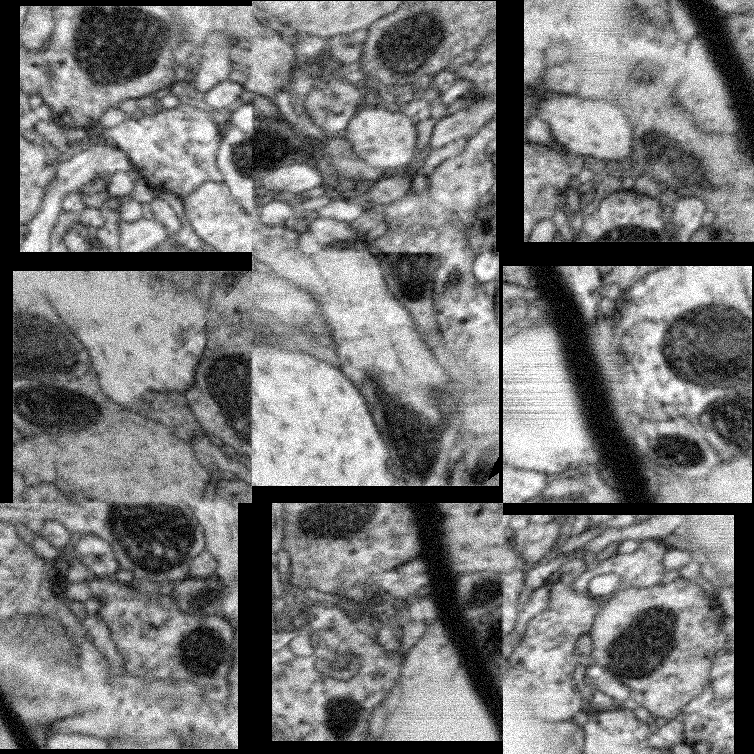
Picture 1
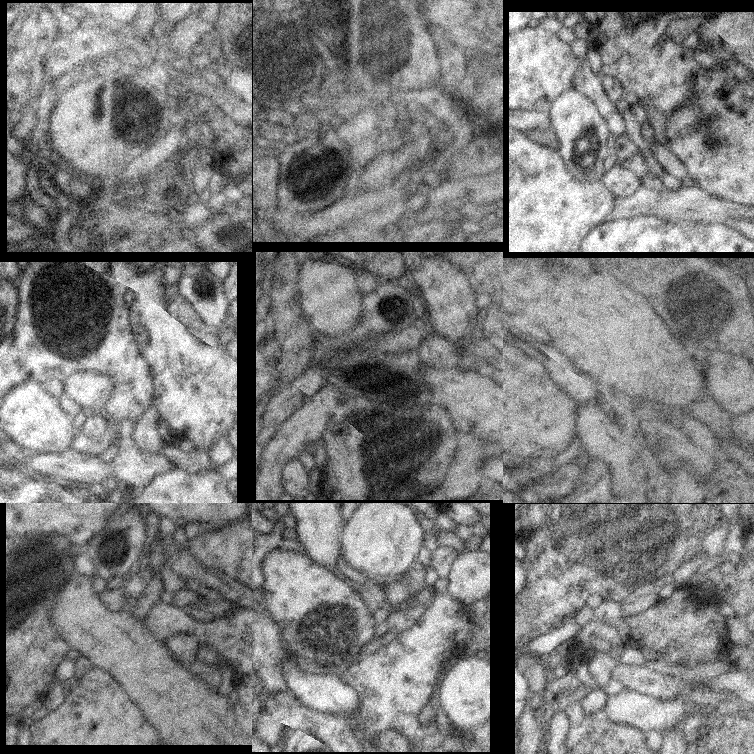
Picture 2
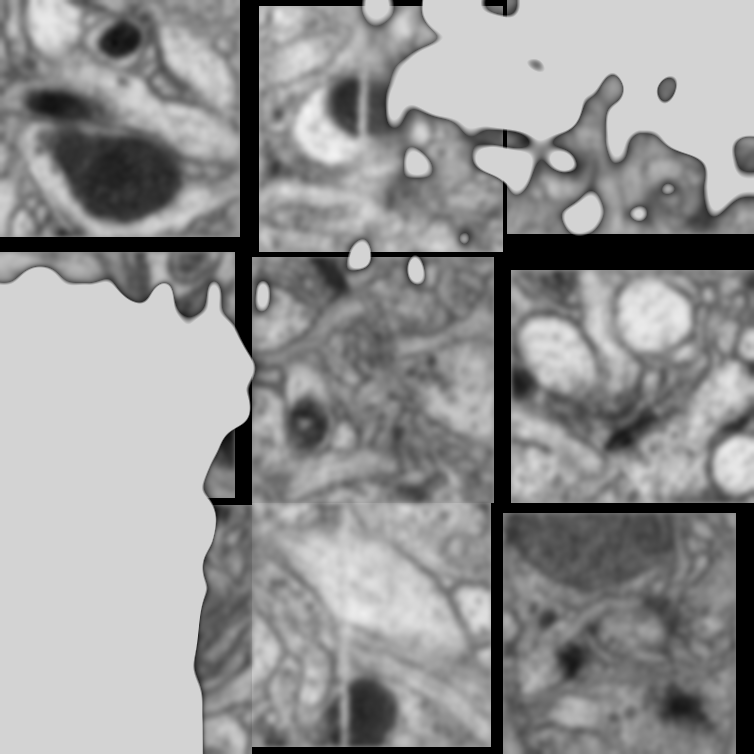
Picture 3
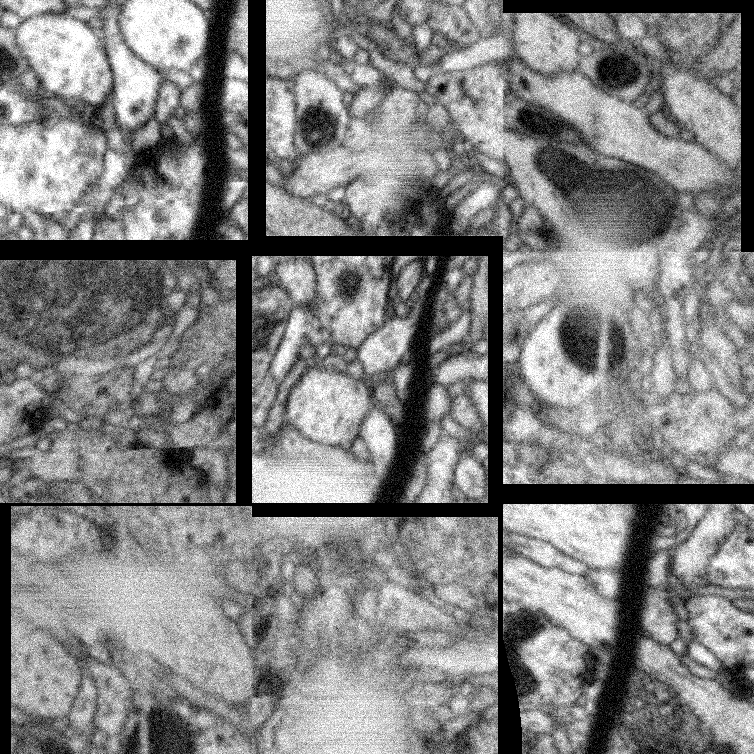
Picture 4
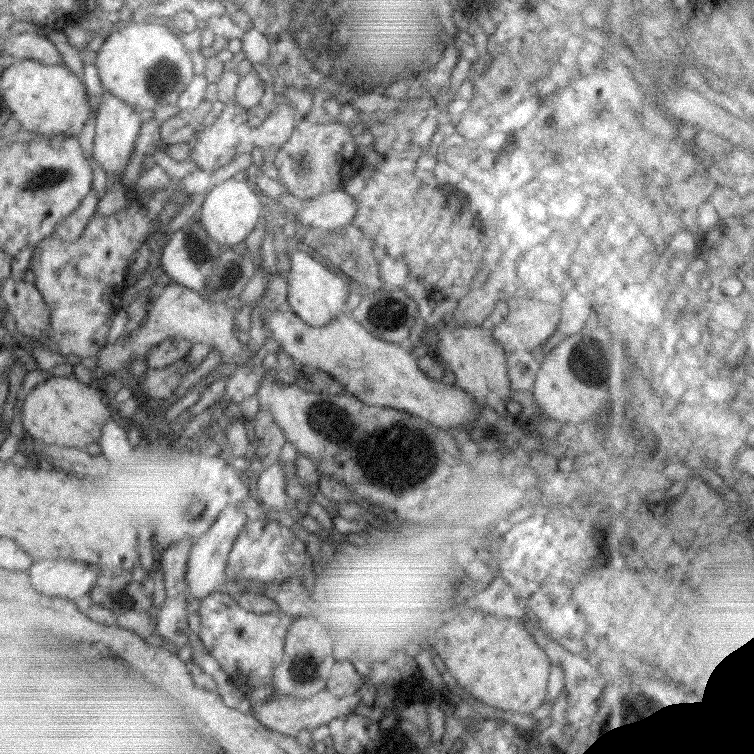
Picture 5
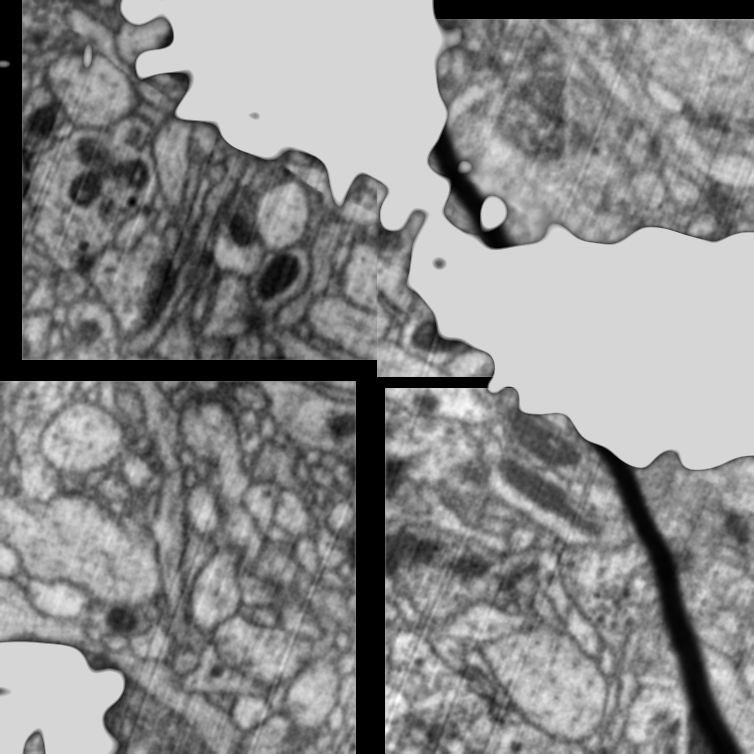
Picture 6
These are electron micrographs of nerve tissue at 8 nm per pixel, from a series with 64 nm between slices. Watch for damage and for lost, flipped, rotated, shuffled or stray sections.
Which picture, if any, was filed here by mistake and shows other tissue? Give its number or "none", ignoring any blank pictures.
1

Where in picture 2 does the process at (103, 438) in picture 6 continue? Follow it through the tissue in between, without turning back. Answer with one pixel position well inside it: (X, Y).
(31, 416)

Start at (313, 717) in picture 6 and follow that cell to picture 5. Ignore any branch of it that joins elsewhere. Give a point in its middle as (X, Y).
(308, 657)

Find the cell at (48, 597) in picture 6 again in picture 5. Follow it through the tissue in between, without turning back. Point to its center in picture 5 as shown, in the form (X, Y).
(63, 579)

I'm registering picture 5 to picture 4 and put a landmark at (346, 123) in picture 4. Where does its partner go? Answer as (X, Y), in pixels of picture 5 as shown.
(333, 661)

